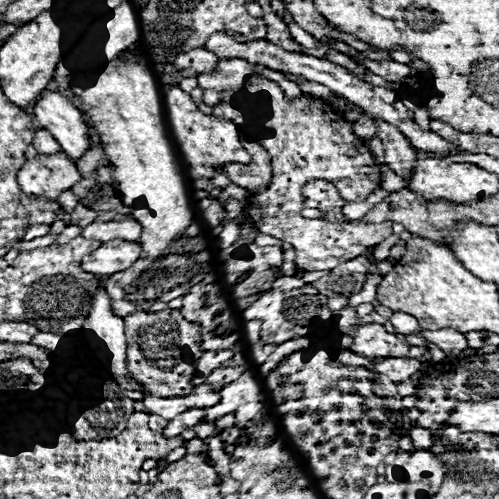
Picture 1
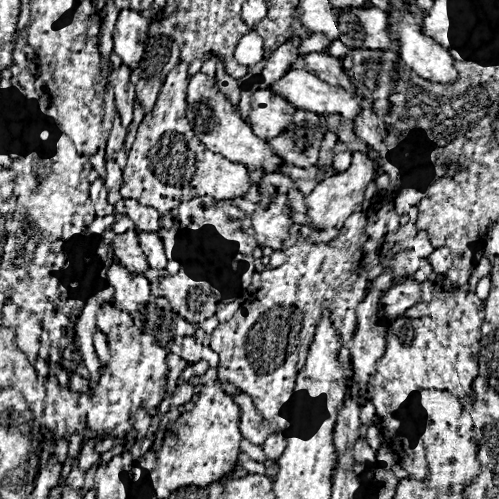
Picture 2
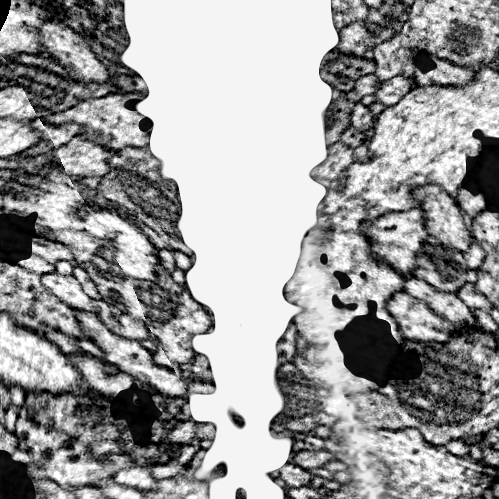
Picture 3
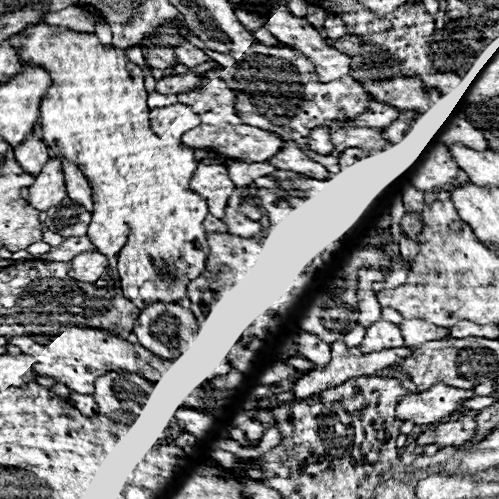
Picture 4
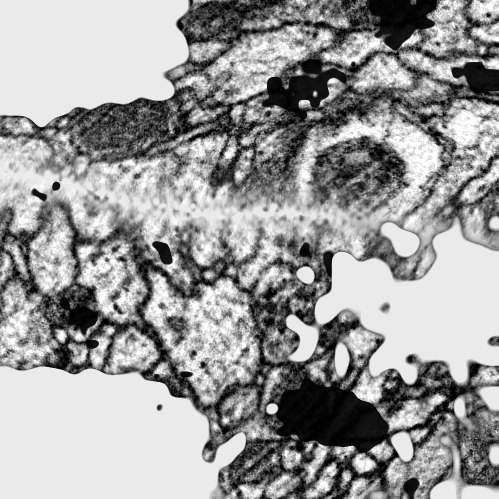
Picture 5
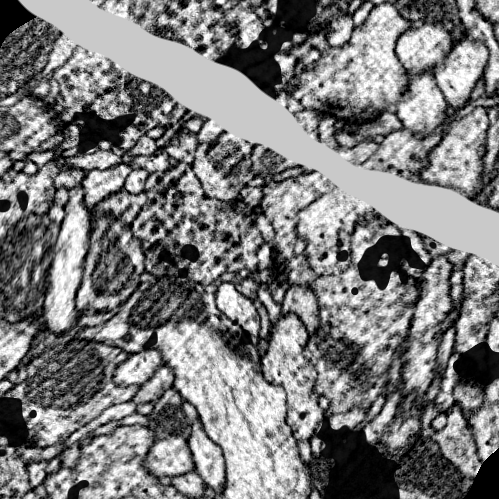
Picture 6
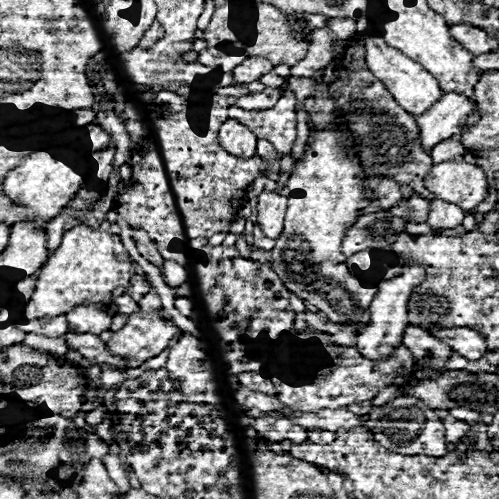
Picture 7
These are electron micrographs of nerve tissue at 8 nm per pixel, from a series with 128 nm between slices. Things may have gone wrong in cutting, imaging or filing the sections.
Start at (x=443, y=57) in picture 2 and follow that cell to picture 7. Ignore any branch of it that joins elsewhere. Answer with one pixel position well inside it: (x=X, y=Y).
(x=413, y=88)

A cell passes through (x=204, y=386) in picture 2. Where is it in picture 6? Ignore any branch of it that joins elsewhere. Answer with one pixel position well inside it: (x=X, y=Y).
(x=362, y=80)

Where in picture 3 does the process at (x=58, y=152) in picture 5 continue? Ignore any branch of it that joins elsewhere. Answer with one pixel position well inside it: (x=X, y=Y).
(x=362, y=122)

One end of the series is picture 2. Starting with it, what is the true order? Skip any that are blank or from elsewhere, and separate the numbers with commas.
2, 7, 1, 6, 4, 3, 5

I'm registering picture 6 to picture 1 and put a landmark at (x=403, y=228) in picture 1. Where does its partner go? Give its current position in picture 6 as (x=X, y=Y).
(x=384, y=140)

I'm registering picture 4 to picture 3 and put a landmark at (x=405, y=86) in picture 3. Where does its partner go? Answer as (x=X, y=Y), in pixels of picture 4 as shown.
(x=133, y=36)

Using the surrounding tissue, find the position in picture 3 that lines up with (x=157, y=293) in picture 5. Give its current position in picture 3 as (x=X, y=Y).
(x=355, y=272)

